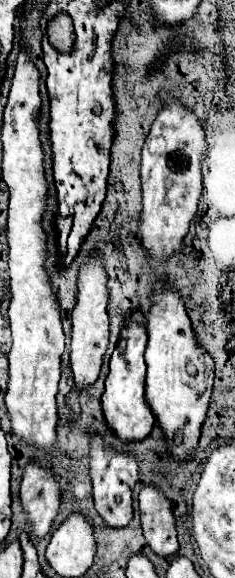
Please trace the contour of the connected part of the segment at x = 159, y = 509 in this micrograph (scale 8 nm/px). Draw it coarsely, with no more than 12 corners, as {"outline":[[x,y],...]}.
{"outline":[[152,486],[140,496],[146,544],[158,556],[178,552],[170,502]]}

